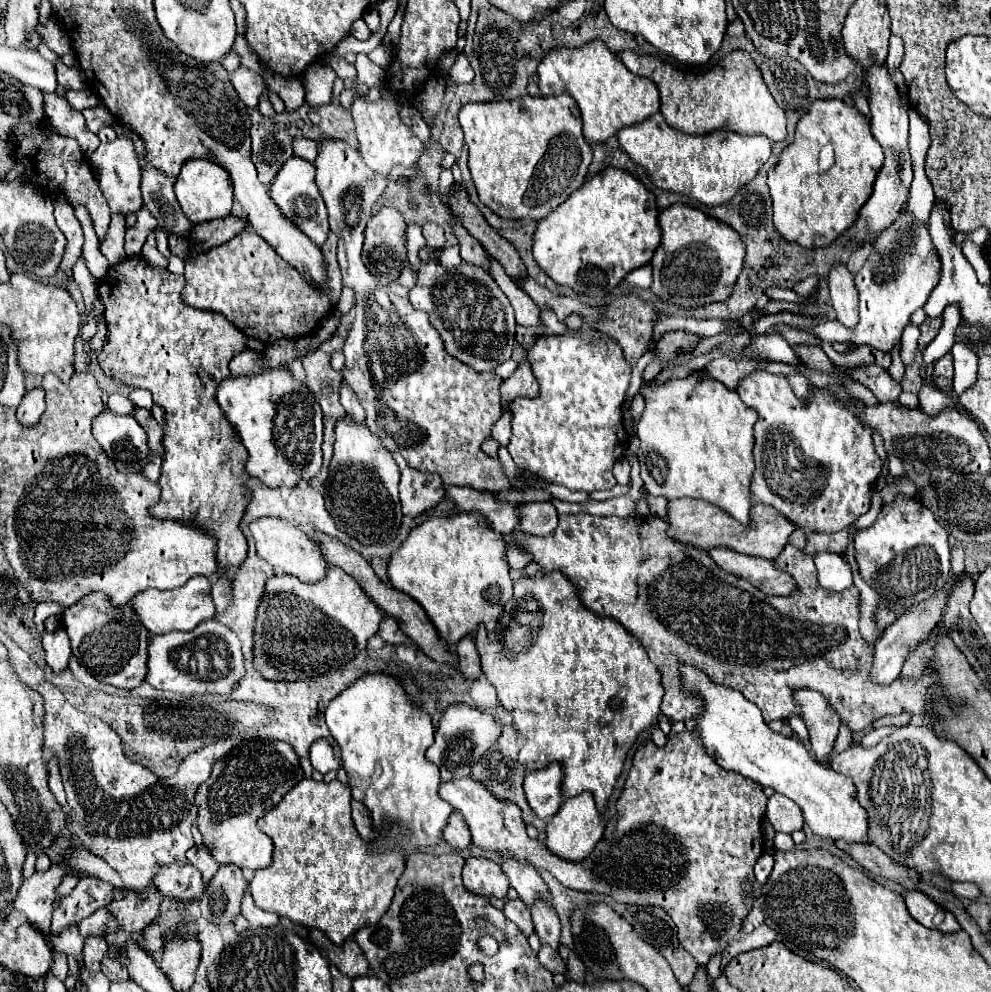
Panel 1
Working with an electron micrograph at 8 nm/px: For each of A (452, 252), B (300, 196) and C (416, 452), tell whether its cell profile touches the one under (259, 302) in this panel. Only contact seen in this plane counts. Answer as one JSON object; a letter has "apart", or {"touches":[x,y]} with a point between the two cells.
{"A":"apart","B":{"touches":[326,239]},"C":{"touches":[336,257]}}

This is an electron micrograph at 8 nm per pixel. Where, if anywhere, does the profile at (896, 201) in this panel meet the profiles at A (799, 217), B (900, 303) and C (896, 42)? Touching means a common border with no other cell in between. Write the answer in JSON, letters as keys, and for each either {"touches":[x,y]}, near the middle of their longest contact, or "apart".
{"A":{"touches":[877,172]},"B":{"touches":[889,224]},"C":{"touches":[887,68]}}

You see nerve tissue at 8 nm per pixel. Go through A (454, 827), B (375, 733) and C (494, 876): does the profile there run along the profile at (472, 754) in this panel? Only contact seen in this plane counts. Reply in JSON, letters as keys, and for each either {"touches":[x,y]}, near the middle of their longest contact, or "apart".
{"A":"apart","B":{"touches":[429,759]},"C":"apart"}

